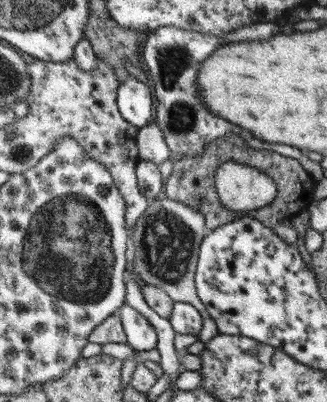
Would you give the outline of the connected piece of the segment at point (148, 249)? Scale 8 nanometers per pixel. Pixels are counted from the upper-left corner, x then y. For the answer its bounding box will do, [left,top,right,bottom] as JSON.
[130,196,220,342]

